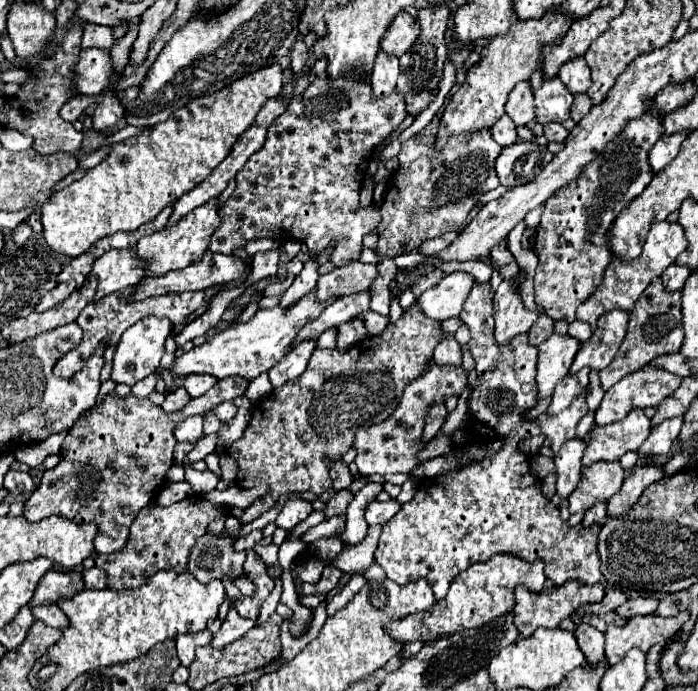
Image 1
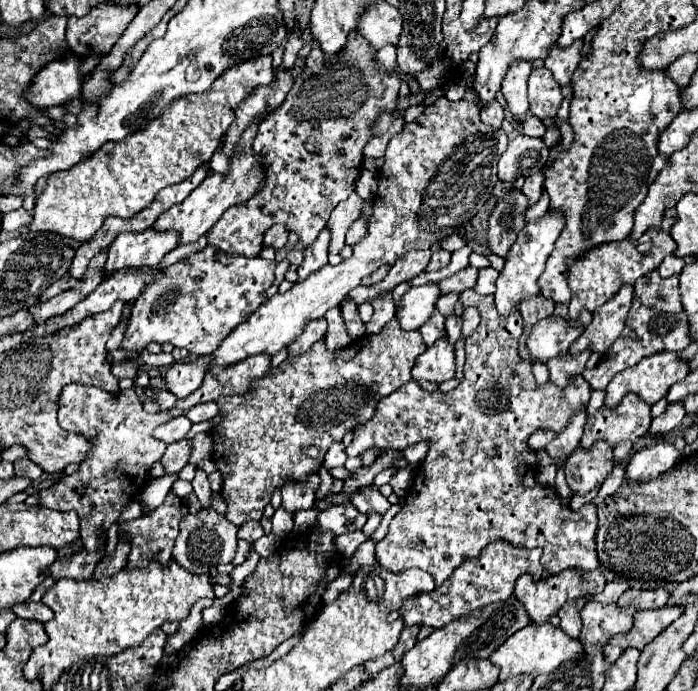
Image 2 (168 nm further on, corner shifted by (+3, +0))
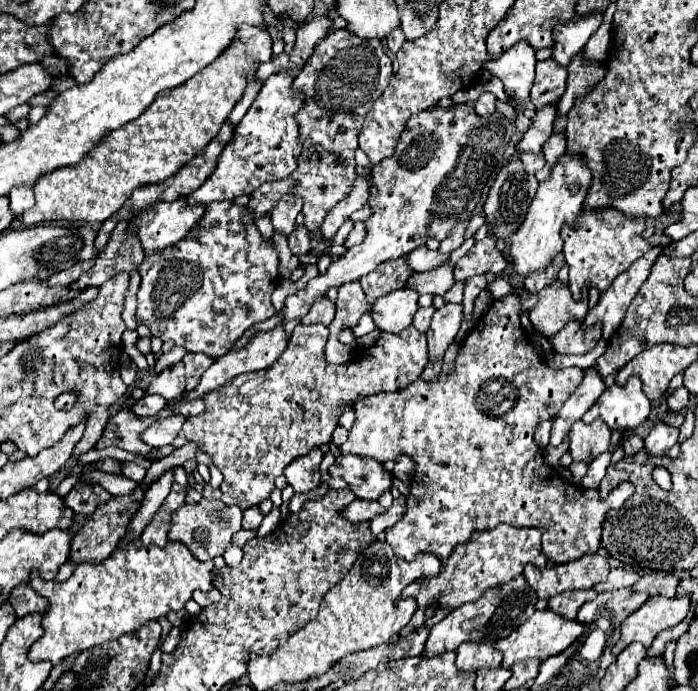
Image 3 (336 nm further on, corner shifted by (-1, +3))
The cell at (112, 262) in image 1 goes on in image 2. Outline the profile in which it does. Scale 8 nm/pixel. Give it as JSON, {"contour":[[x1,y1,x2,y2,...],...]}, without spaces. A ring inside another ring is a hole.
{"contour":[[147,228,143,232,121,232,109,246,107,272,127,266,157,266,167,252,179,246,179,232]]}

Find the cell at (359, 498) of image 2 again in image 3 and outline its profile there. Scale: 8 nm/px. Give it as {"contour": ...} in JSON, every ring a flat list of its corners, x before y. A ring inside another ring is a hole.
{"contour":[[341,455,331,465,329,473,333,477,343,477,357,499,377,501,381,493,391,487,391,473,387,473,383,465,371,457]]}

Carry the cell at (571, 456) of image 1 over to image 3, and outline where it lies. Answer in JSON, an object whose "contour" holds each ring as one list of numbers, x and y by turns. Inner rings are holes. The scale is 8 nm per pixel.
{"contour":[[585,369,583,383,565,401,563,409,559,411,559,415,553,421,551,445,559,445,567,437,567,433,571,431,571,425,575,421,579,421,591,409,591,405,599,399,599,395,603,391,605,391,605,383,603,383,601,375,597,375,597,371,593,371,593,369]]}

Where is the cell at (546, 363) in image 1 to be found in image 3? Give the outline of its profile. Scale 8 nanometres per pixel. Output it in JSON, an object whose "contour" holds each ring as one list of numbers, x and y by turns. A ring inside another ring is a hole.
{"contour":[[557,281,539,293,539,303,531,309,529,319,543,337,551,339,569,321,581,323,587,311,587,289,583,291,581,301,573,301,571,291]]}

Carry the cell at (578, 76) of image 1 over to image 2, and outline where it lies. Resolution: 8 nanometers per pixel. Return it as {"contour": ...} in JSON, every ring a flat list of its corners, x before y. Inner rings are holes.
{"contour":[[575,40,567,48,561,48,557,44,551,46,549,56,545,58,545,68,549,68,553,72,555,80,561,86,567,86,571,82,571,74,581,62,581,48,583,48,581,40]]}

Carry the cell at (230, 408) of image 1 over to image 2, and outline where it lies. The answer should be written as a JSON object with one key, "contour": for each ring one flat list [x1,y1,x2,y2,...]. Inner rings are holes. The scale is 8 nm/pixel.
{"contour":[[209,402,209,404,201,404,201,406,193,406,191,410,185,412,185,416,191,422,203,422,203,420,213,420,217,414,217,404]]}

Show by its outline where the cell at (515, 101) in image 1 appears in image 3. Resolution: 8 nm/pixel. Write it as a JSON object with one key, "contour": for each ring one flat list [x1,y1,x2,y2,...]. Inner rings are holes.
{"contour":[[521,41,509,51,505,51,503,57,499,57,497,61,484,63,483,68,503,81,505,91,513,101,525,103,533,87,535,63,537,59,535,59,533,47]]}

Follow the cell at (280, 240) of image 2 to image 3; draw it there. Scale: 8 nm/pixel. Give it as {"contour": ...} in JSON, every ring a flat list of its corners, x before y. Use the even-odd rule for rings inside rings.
{"contour":[[285,197,281,199,281,203,273,209,271,213,271,223,273,223,273,229,277,233,283,233,285,237,289,237,295,229,295,217,299,215,303,207,303,199,299,197]]}

